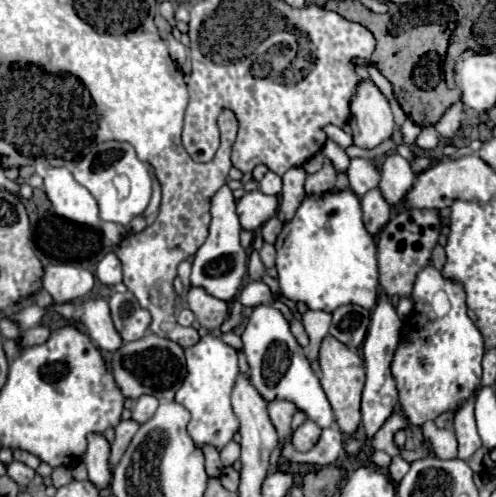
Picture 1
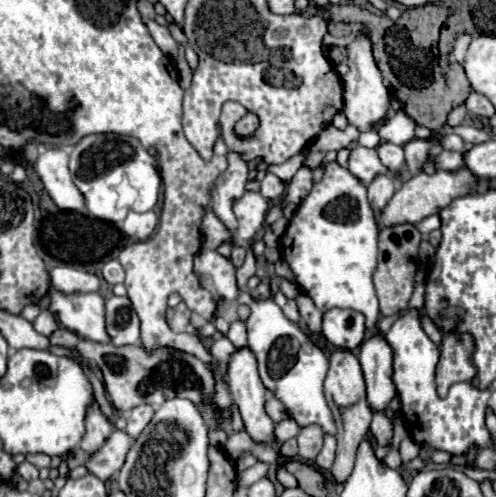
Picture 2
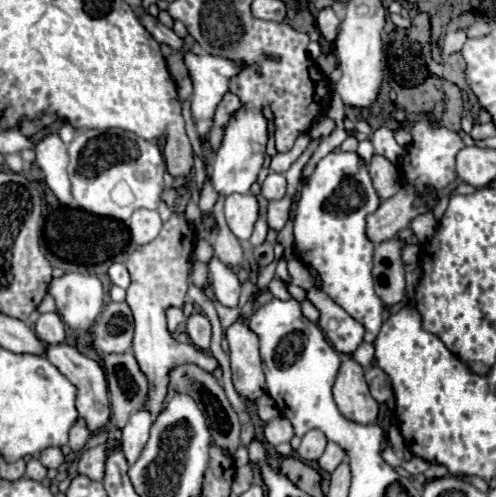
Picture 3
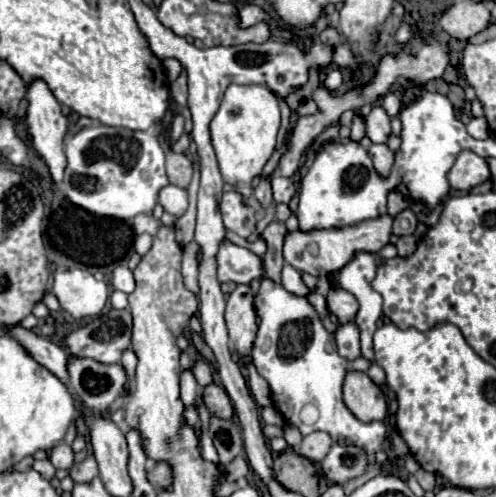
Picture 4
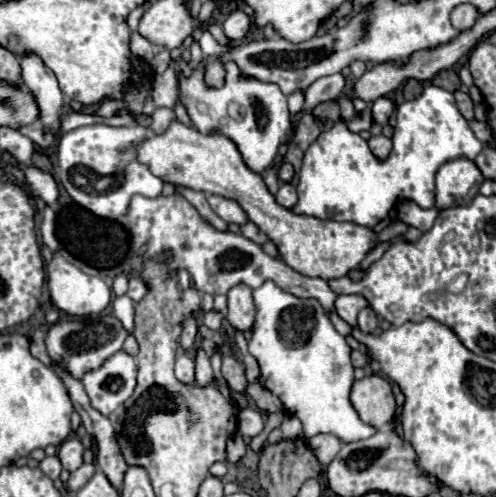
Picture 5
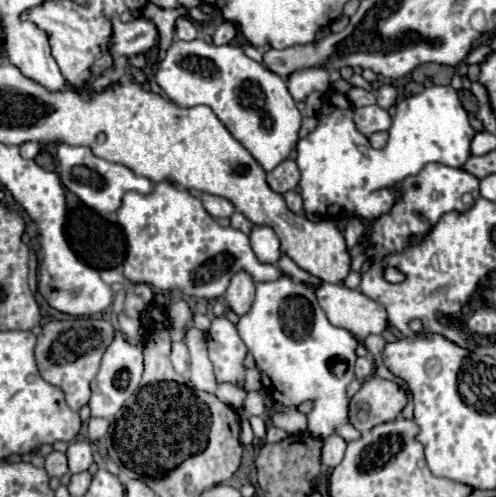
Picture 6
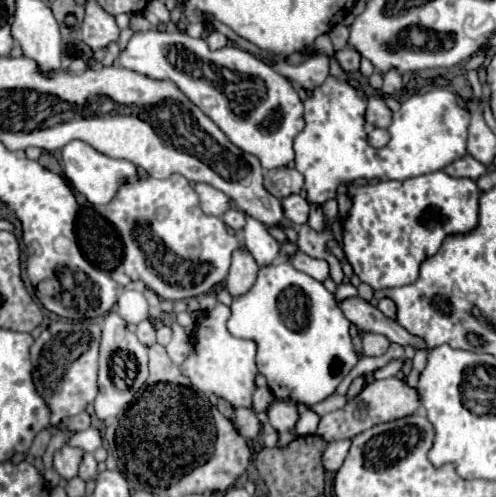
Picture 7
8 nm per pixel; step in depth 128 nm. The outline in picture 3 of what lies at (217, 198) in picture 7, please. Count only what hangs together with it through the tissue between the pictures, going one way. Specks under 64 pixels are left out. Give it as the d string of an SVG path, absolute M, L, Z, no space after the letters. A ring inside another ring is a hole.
M230 194L224 200L224 216L240 242L252 236L254 222L258 220L258 202L254 194Z

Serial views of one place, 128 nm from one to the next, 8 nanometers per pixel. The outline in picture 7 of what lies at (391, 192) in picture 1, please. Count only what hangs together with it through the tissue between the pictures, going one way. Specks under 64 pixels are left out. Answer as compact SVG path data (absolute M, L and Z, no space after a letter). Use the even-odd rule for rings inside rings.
M392 68L384 74L384 86L382 86L382 92L384 94L394 94L398 90L402 90L402 74L398 68Z

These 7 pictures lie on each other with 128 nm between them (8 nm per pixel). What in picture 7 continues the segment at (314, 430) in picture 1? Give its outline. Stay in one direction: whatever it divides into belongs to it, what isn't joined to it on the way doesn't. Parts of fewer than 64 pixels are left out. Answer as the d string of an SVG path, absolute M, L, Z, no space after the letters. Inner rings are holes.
M336 440L336 442L330 442L328 448L324 450L324 456L322 456L322 462L324 462L324 468L328 472L336 472L346 456L348 456L348 450L350 450L350 440Z

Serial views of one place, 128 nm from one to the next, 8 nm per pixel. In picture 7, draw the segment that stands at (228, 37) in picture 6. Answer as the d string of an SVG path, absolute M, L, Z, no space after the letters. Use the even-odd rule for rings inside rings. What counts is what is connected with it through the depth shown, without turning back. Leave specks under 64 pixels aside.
M212 30L212 32L208 34L208 38L206 38L206 42L208 42L208 46L210 46L210 50L218 50L218 48L224 48L224 46L228 44L228 38L226 38L224 34L220 34L220 32L216 32L216 30Z

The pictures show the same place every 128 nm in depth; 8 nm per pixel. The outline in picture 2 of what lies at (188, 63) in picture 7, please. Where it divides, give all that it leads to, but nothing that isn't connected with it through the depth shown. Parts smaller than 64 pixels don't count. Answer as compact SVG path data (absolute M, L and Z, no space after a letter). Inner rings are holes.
M228 152L228 168L216 180L216 194L212 190L212 210L230 228L236 230L236 218L232 216L232 200L246 192L248 162L240 152Z

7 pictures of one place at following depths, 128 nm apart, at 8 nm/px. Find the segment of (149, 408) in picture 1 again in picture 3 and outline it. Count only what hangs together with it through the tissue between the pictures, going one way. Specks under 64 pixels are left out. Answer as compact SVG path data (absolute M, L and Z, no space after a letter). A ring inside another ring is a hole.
M138 410L130 416L128 424L124 426L124 430L122 430L122 452L128 460L128 464L134 464L140 458L140 454L148 442L152 422L154 422L154 416L150 412Z

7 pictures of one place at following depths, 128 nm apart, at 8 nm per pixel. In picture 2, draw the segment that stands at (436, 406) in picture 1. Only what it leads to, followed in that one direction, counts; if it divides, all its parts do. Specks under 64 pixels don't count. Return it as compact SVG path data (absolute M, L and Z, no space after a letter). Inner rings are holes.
M446 334L440 346L440 368L436 372L438 392L444 396L450 384L472 380L476 370L470 362L474 342L468 334Z

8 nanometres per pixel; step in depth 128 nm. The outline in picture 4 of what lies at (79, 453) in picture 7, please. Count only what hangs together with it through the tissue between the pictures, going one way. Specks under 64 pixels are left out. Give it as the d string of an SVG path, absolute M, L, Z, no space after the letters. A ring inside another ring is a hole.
M46 458L46 460L36 460L32 468L38 470L46 480L50 480L50 478L56 474L56 468L54 468L54 464L52 464L48 458Z

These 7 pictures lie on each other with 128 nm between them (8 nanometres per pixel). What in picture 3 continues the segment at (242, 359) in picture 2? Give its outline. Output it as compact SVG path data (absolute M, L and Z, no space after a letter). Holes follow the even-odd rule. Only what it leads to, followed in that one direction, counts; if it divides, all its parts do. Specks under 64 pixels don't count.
M238 318L224 332L230 344L230 366L232 366L234 388L242 398L254 400L256 396L266 392L266 382L258 352L258 336L250 330L244 318Z

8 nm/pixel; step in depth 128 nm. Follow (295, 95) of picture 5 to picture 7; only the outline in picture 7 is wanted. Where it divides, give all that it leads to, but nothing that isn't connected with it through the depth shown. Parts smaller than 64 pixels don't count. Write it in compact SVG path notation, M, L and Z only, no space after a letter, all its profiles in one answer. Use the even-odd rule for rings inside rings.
M312 56L300 66L290 66L286 62L272 64L282 76L286 76L296 86L302 86L304 90L316 88L316 84L322 84L328 76L328 58L326 56Z

